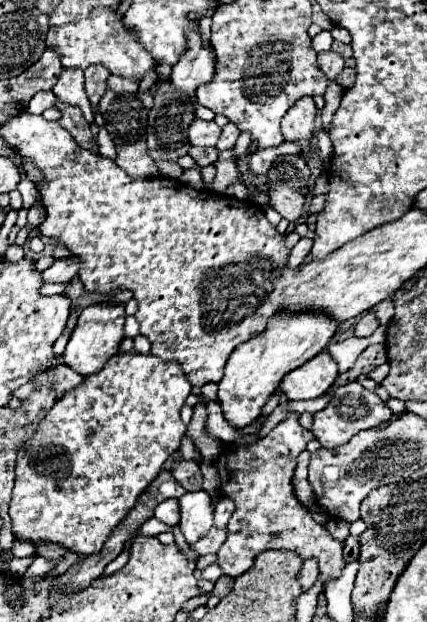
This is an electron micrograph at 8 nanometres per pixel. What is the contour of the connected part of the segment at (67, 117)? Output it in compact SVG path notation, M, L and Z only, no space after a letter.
M56 100L56 104L54 104L58 110L60 110L60 120L58 120L58 124L62 126L62 128L66 128L72 136L74 136L74 140L78 140L78 144L82 146L82 148L94 148L96 150L96 136L90 132L90 126L88 126L88 122L84 120L84 116L82 116L82 110L78 108L78 106L72 106L72 104L66 104L66 102L62 102L62 100Z

